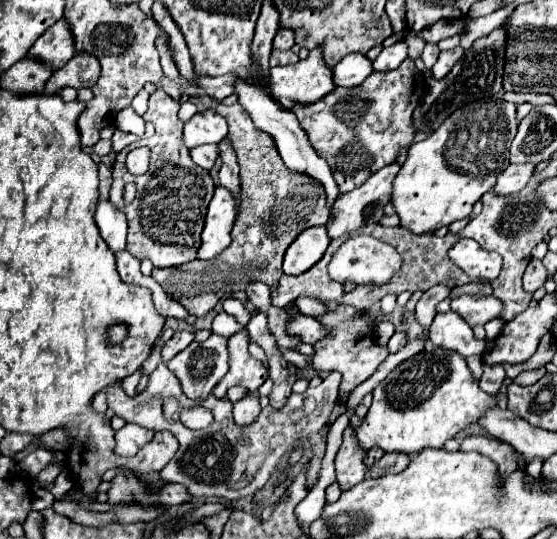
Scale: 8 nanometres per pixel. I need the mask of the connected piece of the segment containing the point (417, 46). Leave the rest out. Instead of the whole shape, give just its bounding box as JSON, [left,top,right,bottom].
[405,32,425,60]

